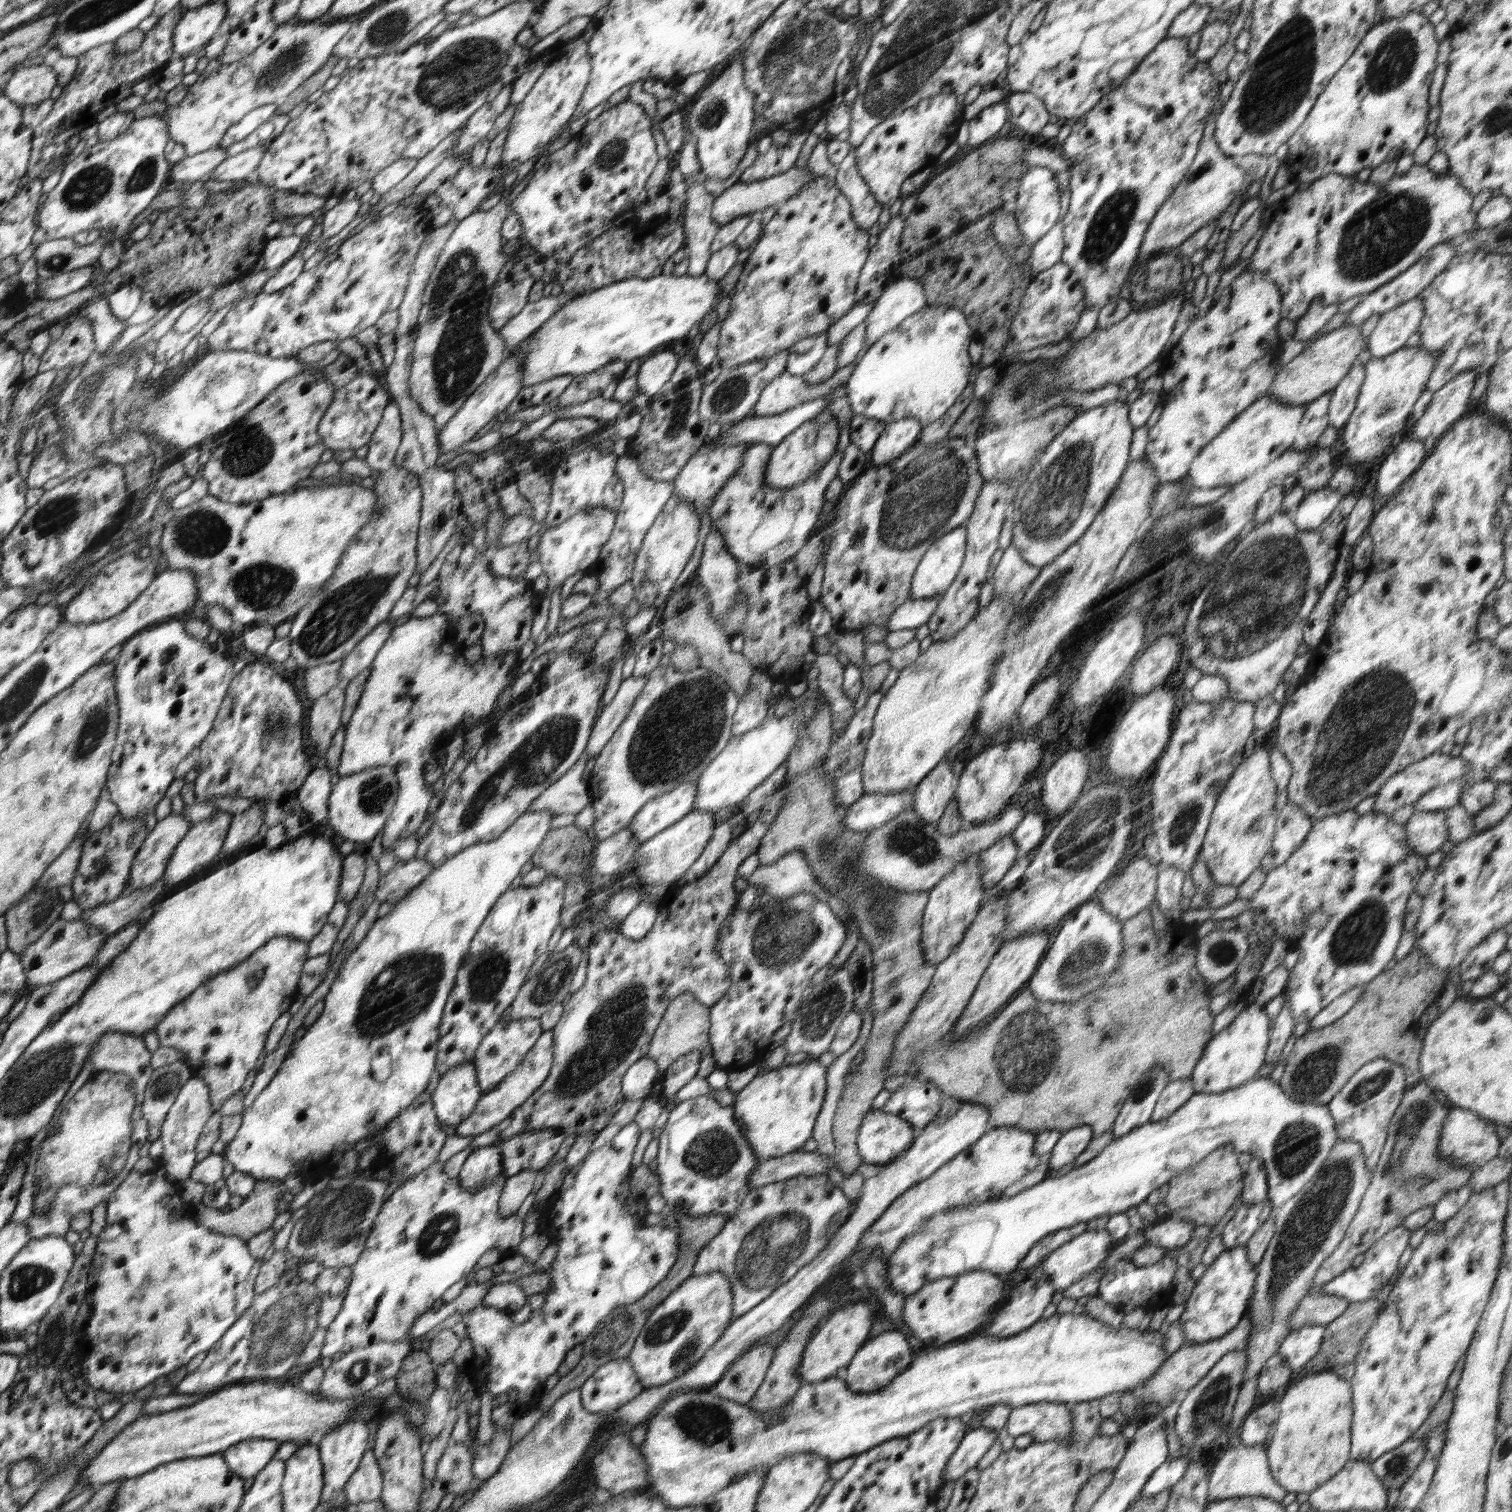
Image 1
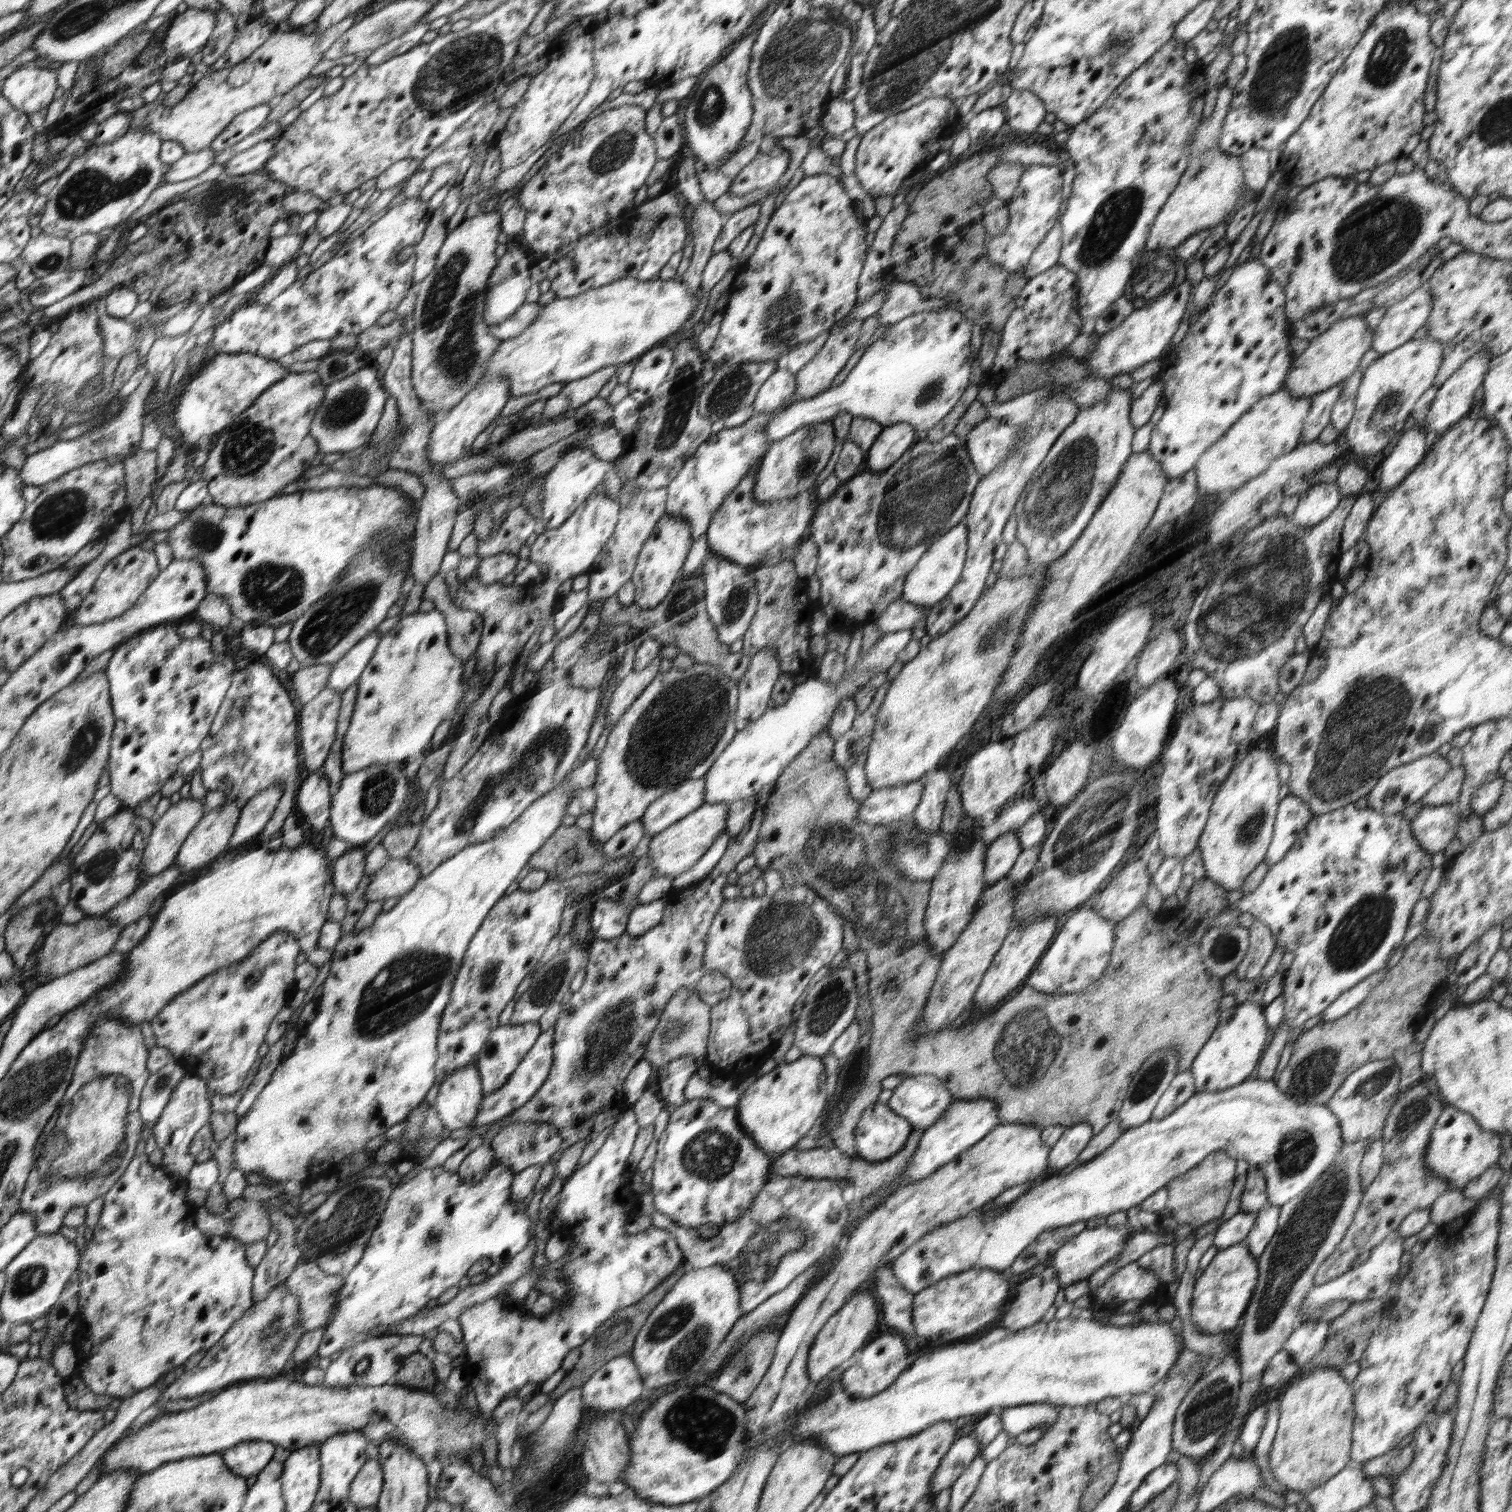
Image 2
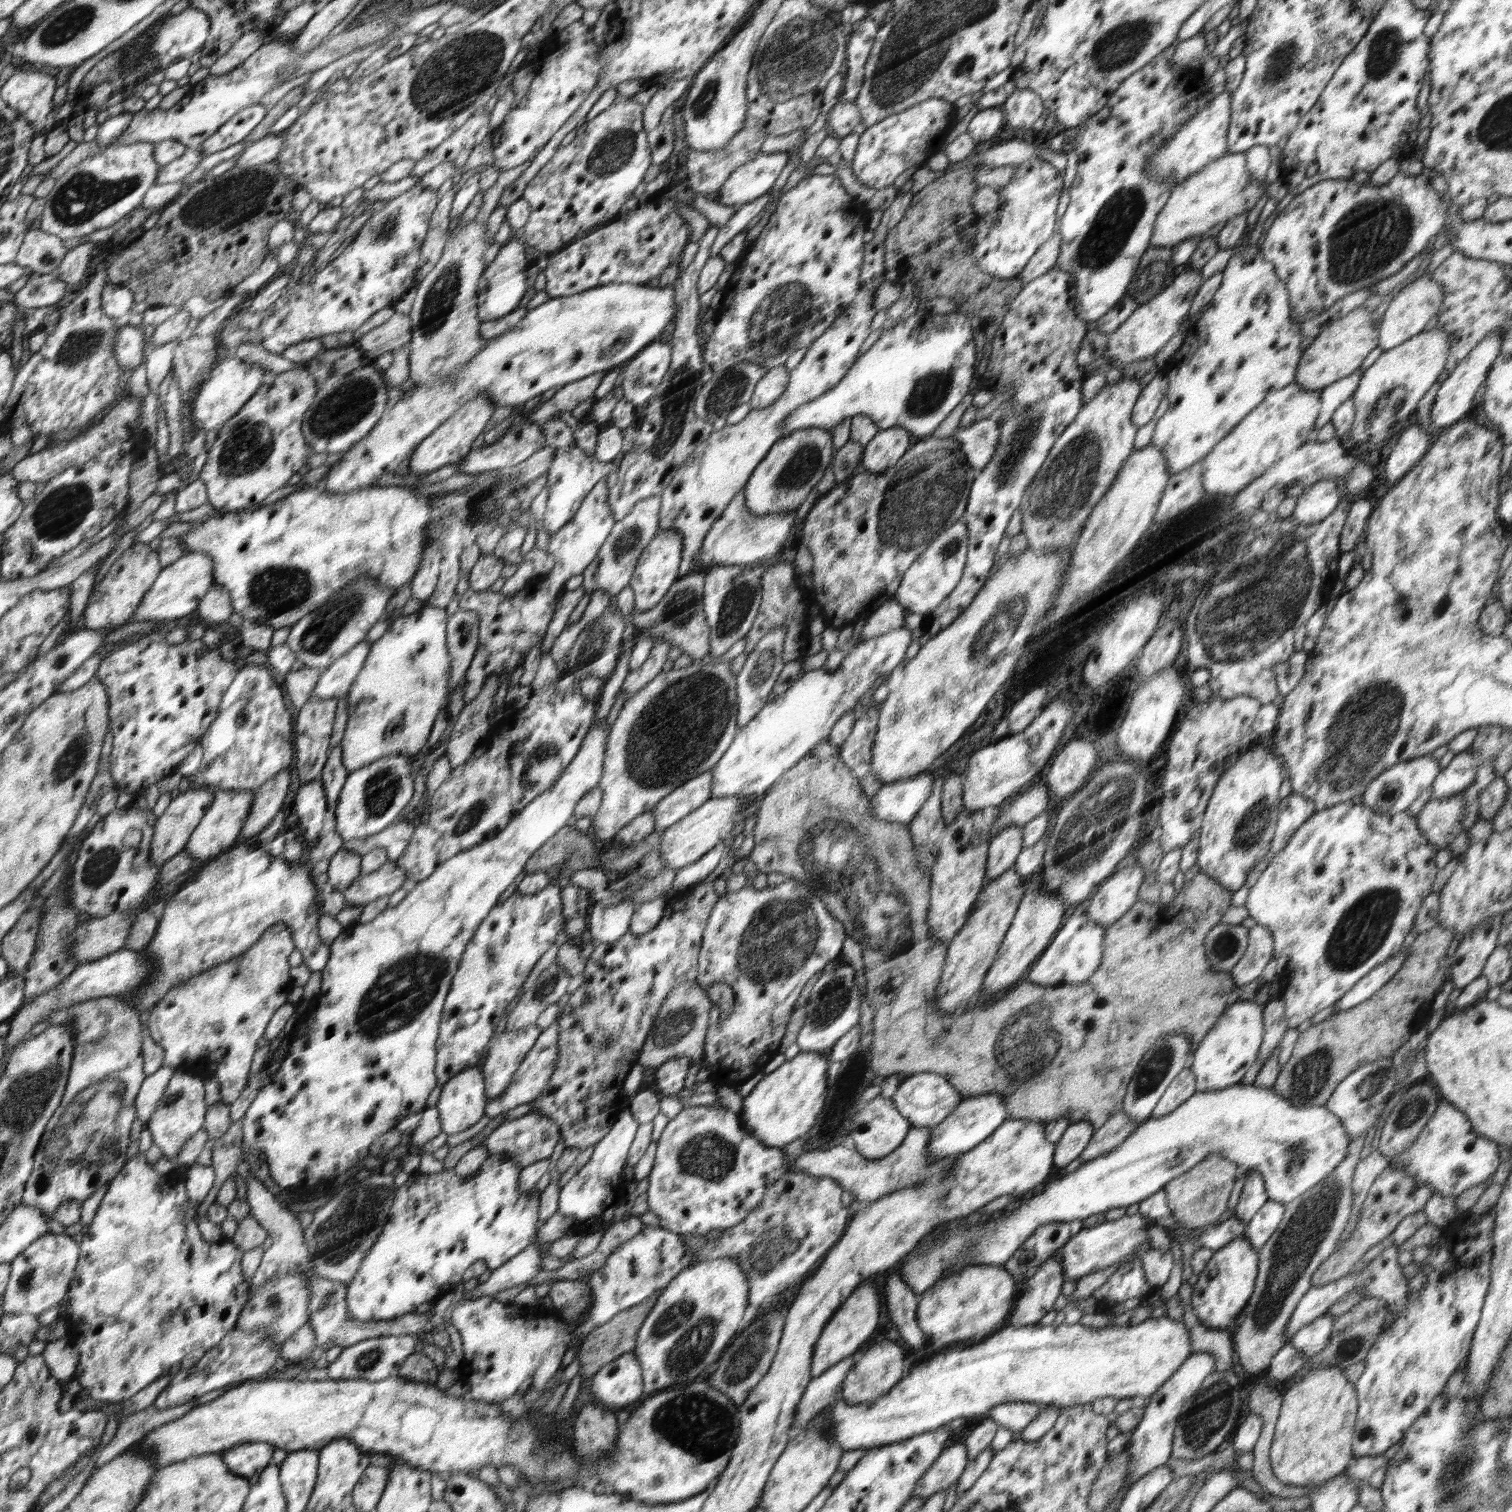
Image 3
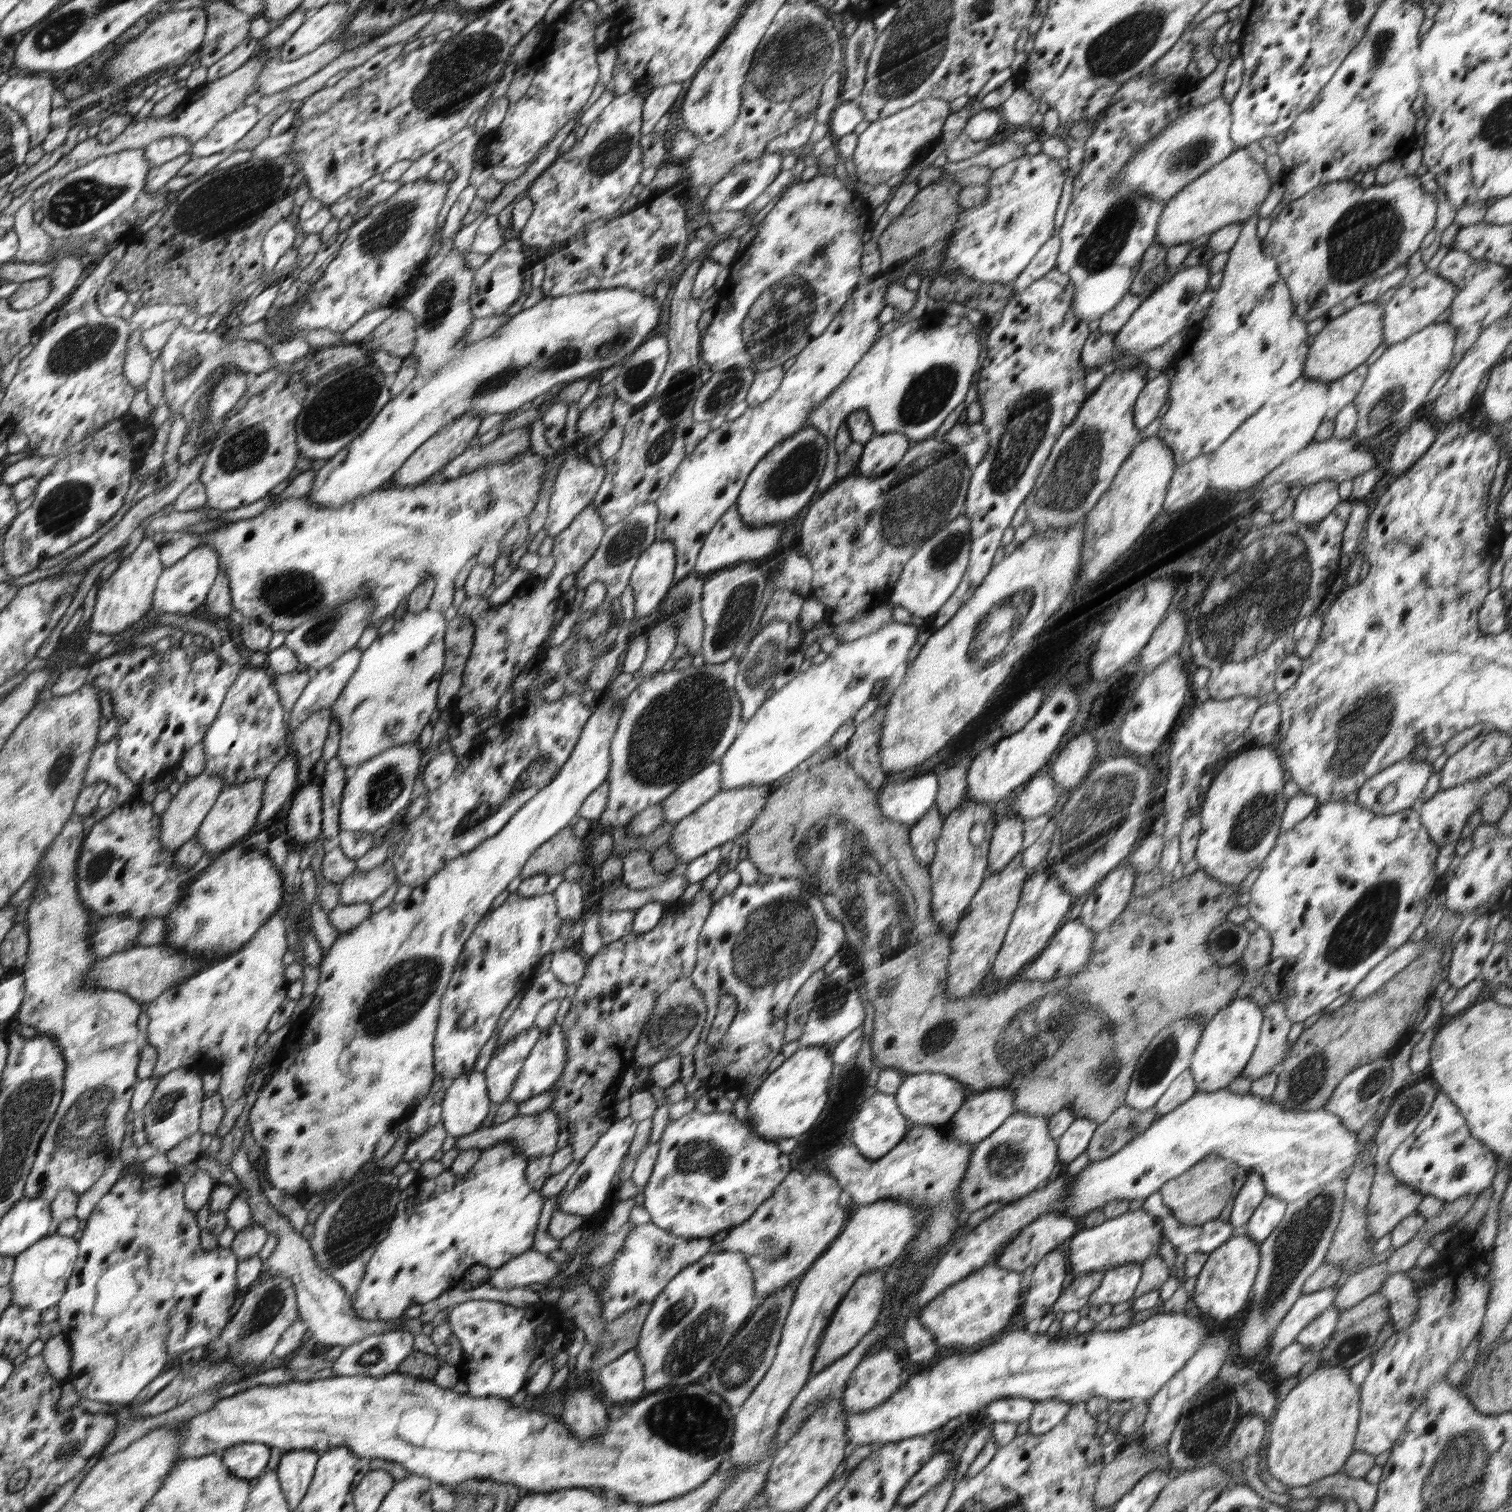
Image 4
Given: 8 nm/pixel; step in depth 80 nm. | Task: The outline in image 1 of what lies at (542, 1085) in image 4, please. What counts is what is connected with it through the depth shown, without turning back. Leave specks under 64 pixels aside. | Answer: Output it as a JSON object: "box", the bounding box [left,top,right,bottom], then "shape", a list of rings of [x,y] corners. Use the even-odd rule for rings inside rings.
{"box":[452,1030,555,1137],"shape":[[[543,1030],[534,1046],[526,1053],[524,1060],[518,1065],[517,1070],[508,1074],[502,1082],[496,1085],[493,1091],[490,1091],[486,1096],[482,1096],[473,1114],[468,1119],[462,1121],[452,1132],[462,1137],[478,1136],[489,1131],[490,1128],[496,1127],[497,1124],[504,1122],[546,1080],[555,1057],[552,1050],[553,1046],[553,1032],[551,1030]]]}

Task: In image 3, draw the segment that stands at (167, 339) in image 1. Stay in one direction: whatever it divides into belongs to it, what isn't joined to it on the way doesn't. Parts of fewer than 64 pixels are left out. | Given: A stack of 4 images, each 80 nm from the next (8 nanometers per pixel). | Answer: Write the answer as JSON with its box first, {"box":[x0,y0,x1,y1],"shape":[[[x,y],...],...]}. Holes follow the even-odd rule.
{"box":[145,339,178,394],"shape":[[[178,339],[172,342],[152,347],[152,351],[145,358],[148,376],[148,387],[152,394],[158,394],[159,387],[171,370],[171,358],[175,351]]]}

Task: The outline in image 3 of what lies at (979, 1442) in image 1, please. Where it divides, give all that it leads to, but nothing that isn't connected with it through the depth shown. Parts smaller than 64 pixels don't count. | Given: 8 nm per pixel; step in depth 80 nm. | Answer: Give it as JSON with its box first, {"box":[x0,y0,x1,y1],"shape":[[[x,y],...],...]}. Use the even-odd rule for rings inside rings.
{"box":[913,1443,969,1498],"shape":[[[956,1443],[945,1448],[926,1470],[921,1483],[914,1487],[913,1496],[928,1498],[935,1492],[946,1490],[960,1479],[968,1463],[969,1458],[964,1443]]]}

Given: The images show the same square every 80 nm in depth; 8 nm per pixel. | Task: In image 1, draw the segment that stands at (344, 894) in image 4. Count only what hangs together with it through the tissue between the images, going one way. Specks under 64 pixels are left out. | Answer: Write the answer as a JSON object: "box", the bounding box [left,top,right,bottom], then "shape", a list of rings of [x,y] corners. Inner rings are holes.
{"box":[374,859,434,904],"shape":[[[423,859],[401,861],[386,876],[380,876],[380,883],[374,898],[381,904],[384,902],[396,904],[405,899],[434,872],[434,865]]]}

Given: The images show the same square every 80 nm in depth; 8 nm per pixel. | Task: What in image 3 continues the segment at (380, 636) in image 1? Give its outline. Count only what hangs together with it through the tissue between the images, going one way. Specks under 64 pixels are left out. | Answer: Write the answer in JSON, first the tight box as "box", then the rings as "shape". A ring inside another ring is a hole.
{"box":[307,641,372,701],"shape":[[[362,641],[340,656],[336,662],[327,666],[319,676],[307,701],[313,698],[332,698],[340,700],[347,694],[362,665],[366,662],[372,643]]]}

